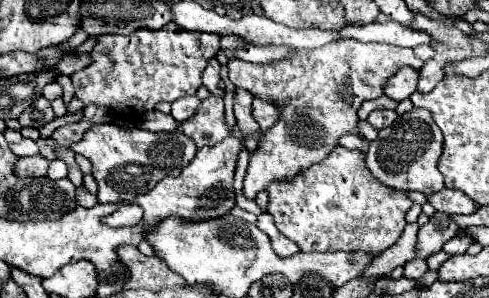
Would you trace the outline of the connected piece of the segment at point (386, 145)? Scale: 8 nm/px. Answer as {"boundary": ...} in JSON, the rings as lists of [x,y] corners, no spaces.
{"boundary":[[[411,109],[409,113],[399,115],[393,125],[383,127],[377,139],[369,143],[367,167],[381,183],[387,183],[389,187],[421,191],[423,195],[431,195],[445,187],[443,175],[437,169],[441,147],[443,147],[443,133],[435,125],[431,111]]]}

